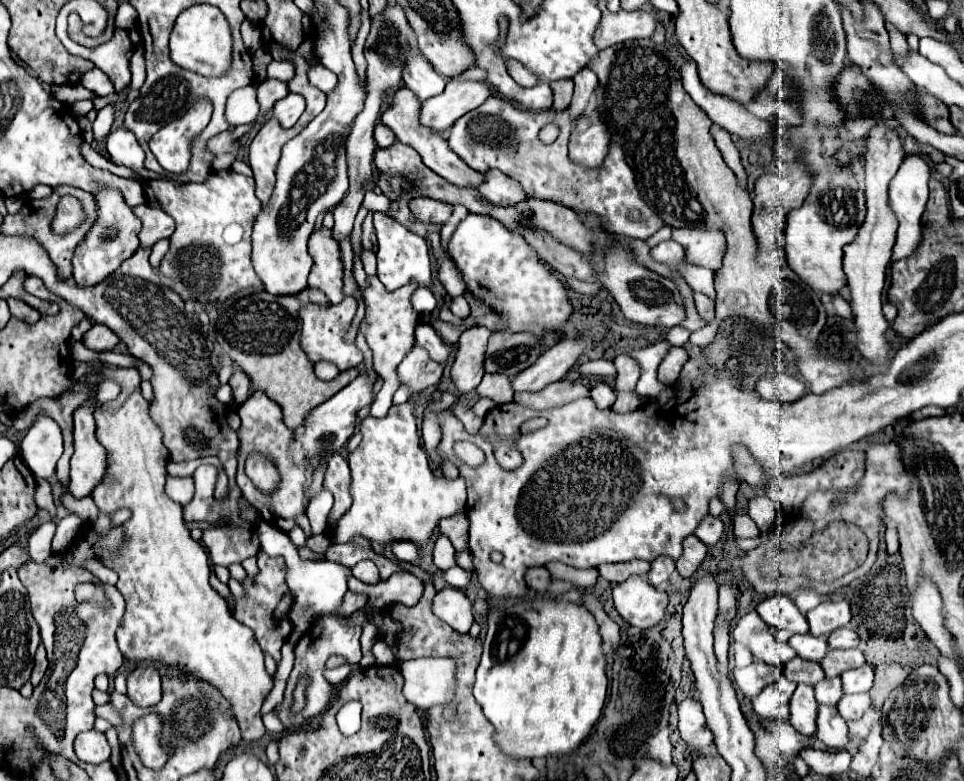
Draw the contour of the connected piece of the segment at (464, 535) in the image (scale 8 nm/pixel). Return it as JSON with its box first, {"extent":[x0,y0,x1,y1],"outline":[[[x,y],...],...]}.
{"extent":[438,513,468,551],"outline":[[[456,513],[452,517],[442,519],[438,529],[440,529],[442,535],[450,537],[456,551],[468,549],[468,519],[466,519],[466,513]]]}

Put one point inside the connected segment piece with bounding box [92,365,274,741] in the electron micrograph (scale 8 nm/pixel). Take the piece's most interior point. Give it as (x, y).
(172, 615)

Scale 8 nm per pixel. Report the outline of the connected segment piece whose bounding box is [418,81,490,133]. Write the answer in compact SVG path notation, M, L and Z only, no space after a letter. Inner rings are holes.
M450 81L438 97L430 97L420 105L420 125L434 131L446 131L464 113L476 109L490 97L490 87L482 81Z

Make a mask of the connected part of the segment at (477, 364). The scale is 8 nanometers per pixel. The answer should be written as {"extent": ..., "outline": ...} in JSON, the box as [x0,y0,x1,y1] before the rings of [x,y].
{"extent":[450,327,492,393],"outline":[[[472,327],[462,331],[460,349],[452,363],[450,375],[460,393],[470,393],[478,387],[484,375],[484,353],[486,341],[492,335],[486,327]]]}

